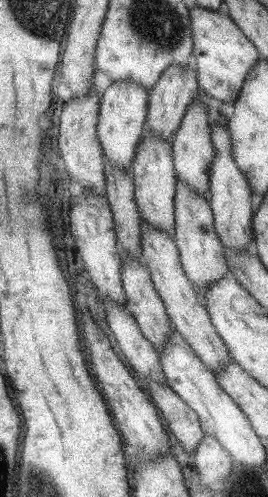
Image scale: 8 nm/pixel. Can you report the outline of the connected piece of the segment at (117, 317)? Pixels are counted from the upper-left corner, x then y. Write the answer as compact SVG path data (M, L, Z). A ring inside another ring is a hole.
M105 298L103 301L108 324L126 357L126 363L140 379L152 379L166 385L159 352L144 338L135 317L126 311L126 305L118 305L116 301Z

